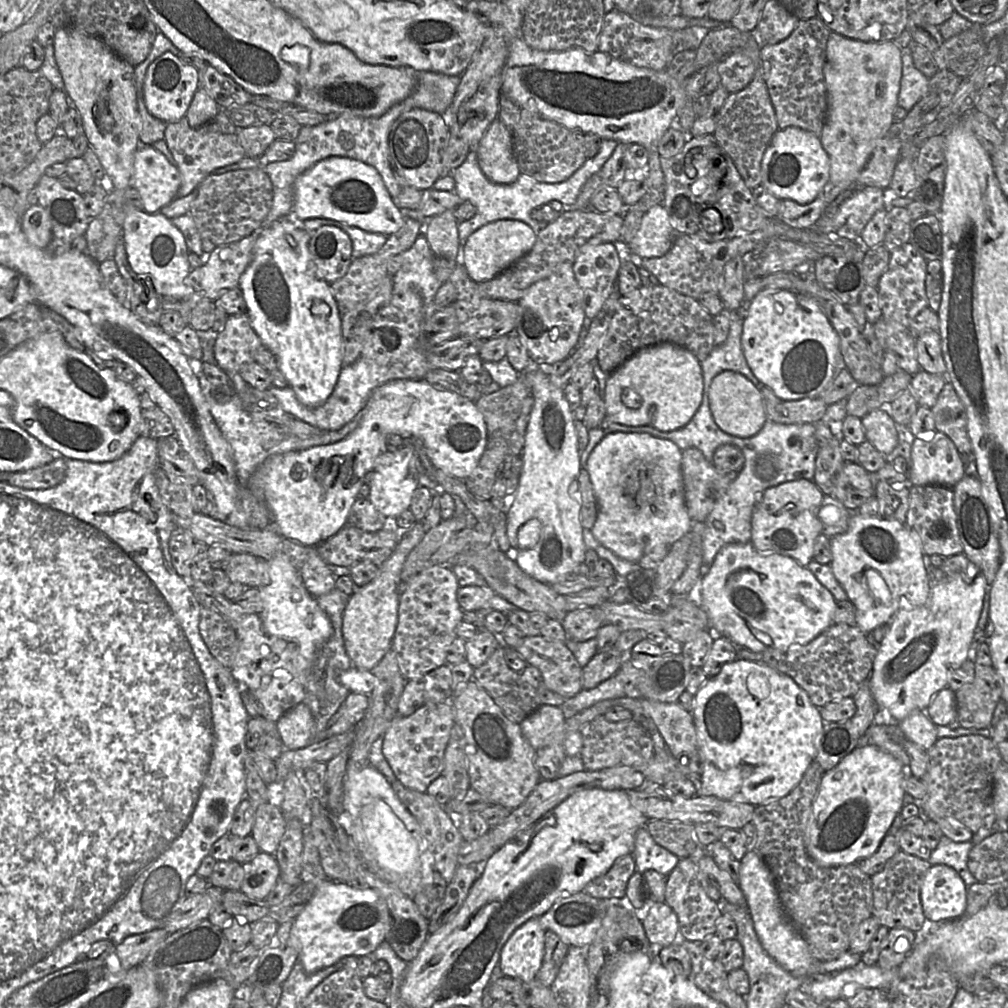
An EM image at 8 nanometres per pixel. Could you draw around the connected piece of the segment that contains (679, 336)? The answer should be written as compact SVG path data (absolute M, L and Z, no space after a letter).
M642 285L619 299L595 360L605 373L611 374L637 350L660 342L684 347L702 362L715 347L713 315L692 297L663 285Z

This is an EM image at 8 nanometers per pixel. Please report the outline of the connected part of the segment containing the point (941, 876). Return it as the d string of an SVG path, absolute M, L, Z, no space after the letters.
M945 864L931 865L920 889L927 921L962 917L967 906L967 890L968 886L955 869Z

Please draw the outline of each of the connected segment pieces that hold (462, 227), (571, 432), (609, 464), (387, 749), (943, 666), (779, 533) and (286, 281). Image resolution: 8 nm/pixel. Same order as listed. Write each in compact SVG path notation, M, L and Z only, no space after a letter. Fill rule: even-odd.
M603 139L600 149L594 157L588 158L567 180L552 184L538 182L532 177L521 173L518 179L512 184L501 185L493 183L481 170L476 151L471 150L467 154L464 162L451 173L455 180L454 193L461 201L471 202L477 210L471 219L458 223L459 253L456 258L456 263L462 263L463 246L469 236L488 223L497 220L518 220L529 225L536 234L539 233L549 222L535 221L531 217L532 211L540 206L549 204L551 201L558 201L564 207L573 206L577 201L583 185L593 174L602 168L612 155L617 144L618 142L615 140Z
M531 369L527 372L519 372L520 374L524 374L526 380L528 381L529 385L532 387L532 393L534 398L533 407L531 409L529 419L526 426L525 437L524 437L524 445L522 450L522 459L523 459L523 467L520 471L519 478L518 478L518 487L516 492L514 493L514 500L509 508L508 512L506 513L506 534L511 545L511 548L506 552L507 556L514 560L517 565L523 570L526 574L531 576L532 578L538 580L541 583L545 583L551 585L556 583L557 581L565 579L566 576L569 574L574 574L574 570L578 567L581 563L585 560L585 553L586 553L586 545L583 540L582 531L583 527L580 522L580 493L579 493L579 485L578 485L578 475L580 472L580 451L578 449L578 441L575 432L575 427L573 423L573 412L570 411L569 405L564 397L563 388L558 388L554 386L550 378L547 374L545 374L540 369ZM530 519L537 519L540 521L542 525L542 532L538 543L532 548L528 550L522 550L518 548L517 545L517 533L519 528L528 520Z
M648 433L605 435L590 453L585 468L597 504L597 516L591 529L594 537L620 558L637 562L658 545L671 545L689 532L693 521L685 505L681 457L682 450L674 442Z
M425 702L413 714L396 716L383 735L382 753L397 780L406 788L424 793L444 769L444 756L455 724L451 703Z
M980 572L975 580L971 584L966 584L959 574L947 574L947 577L936 585L932 585L928 599L926 603L921 606L914 608L910 611L900 609L894 616L892 621L889 623L890 630L881 642L877 655L874 660L873 670L868 679L868 684L872 693L872 696L879 708L878 713L875 716L876 724L899 724L904 718L915 711L925 711L931 703L934 696L946 688L948 685L951 674L958 669L968 658L970 658L970 646L974 638L975 629L979 621L982 608L983 600L986 593L987 580L982 572Z
M798 479L767 488L757 502L751 518L751 544L761 553L778 553L790 556L800 565L814 560L814 545L821 534L817 511L823 493L813 480Z
M291 214L262 228L255 241L253 258L240 276L238 288L242 291L246 313L254 331L276 357L278 370L286 377L299 400L305 406L322 405L333 392L343 367L341 316L330 284L319 279L308 249L309 234L296 227Z

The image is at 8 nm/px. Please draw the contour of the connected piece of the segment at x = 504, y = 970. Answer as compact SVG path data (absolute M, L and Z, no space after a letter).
M539 918L518 927L501 949L498 966L502 976L529 982L543 963L545 930Z

